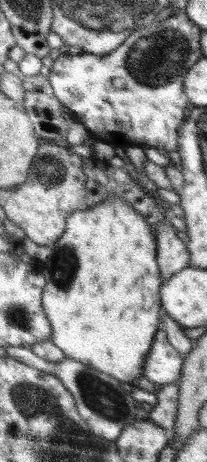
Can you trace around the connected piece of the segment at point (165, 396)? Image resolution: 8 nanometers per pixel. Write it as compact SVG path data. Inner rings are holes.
M175 382L165 384L156 392L156 396L158 403L149 407L148 419L171 432L177 421L178 385Z

